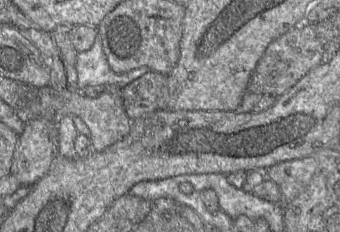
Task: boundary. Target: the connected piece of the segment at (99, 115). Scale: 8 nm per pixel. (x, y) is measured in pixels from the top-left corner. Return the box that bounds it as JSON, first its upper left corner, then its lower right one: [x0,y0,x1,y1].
[54,91,130,152]

